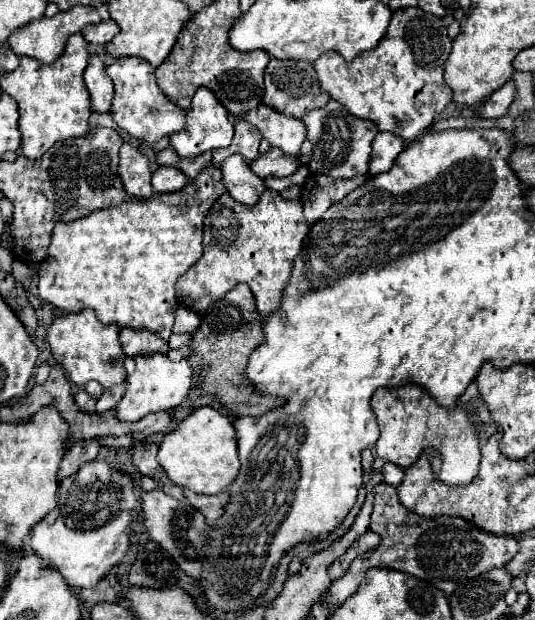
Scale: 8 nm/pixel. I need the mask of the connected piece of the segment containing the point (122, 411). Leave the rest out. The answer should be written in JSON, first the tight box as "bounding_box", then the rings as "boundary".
{"bounding_box":[116,355,192,421],"boundary":[[[150,355],[150,357],[136,357],[136,371],[128,375],[128,389],[122,401],[116,405],[118,419],[120,421],[140,421],[148,413],[156,411],[168,411],[172,407],[178,407],[182,401],[186,401],[188,391],[192,389],[192,365],[188,359],[172,361],[168,355]]]}

